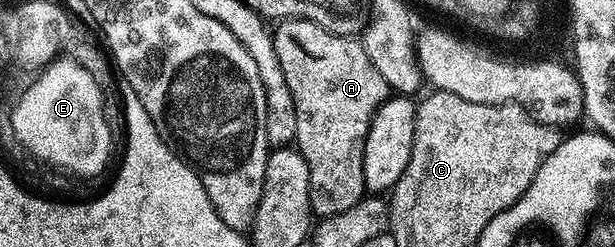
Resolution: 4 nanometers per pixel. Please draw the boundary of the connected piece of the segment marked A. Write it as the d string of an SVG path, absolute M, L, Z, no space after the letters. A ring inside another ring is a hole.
M286 18L279 24L282 25L278 29L275 27L272 35L276 46L276 58L280 58L280 70L284 70L284 78L291 84L290 89L296 102L296 147L299 154L304 158L304 162L308 162L308 190L310 191L311 213L318 218L331 216L332 214L344 214L344 210L352 210L352 206L356 206L367 195L364 186L364 142L368 138L372 118L378 112L381 104L391 95L392 90L388 86L388 82L384 82L380 70L376 70L376 66L372 66L372 58L368 58L361 39L329 32L327 28L322 28L316 22L308 22L307 20Z

